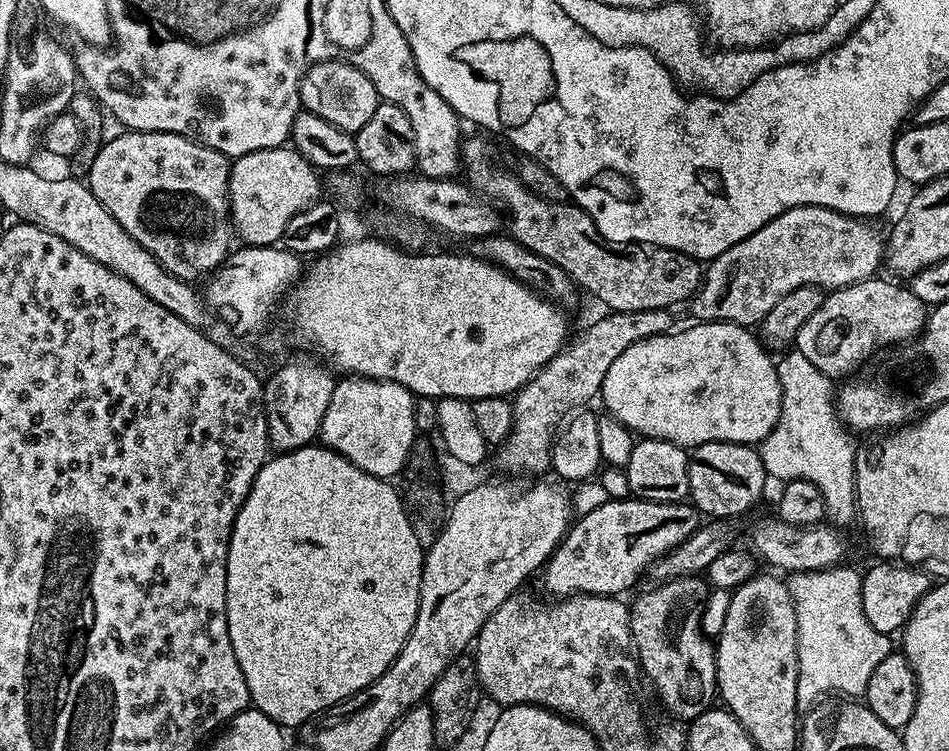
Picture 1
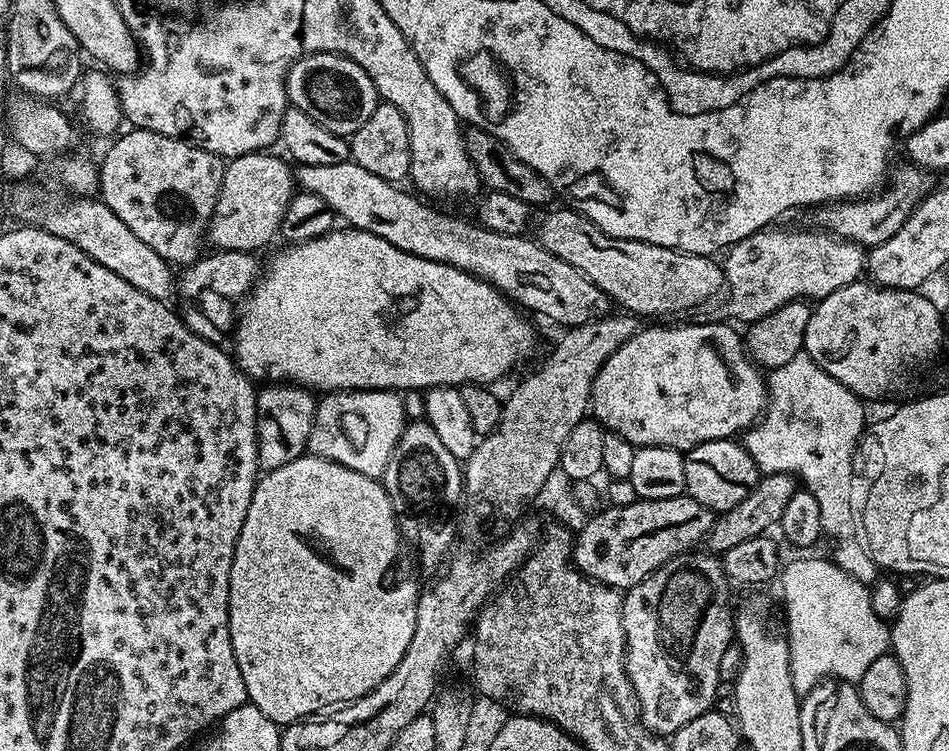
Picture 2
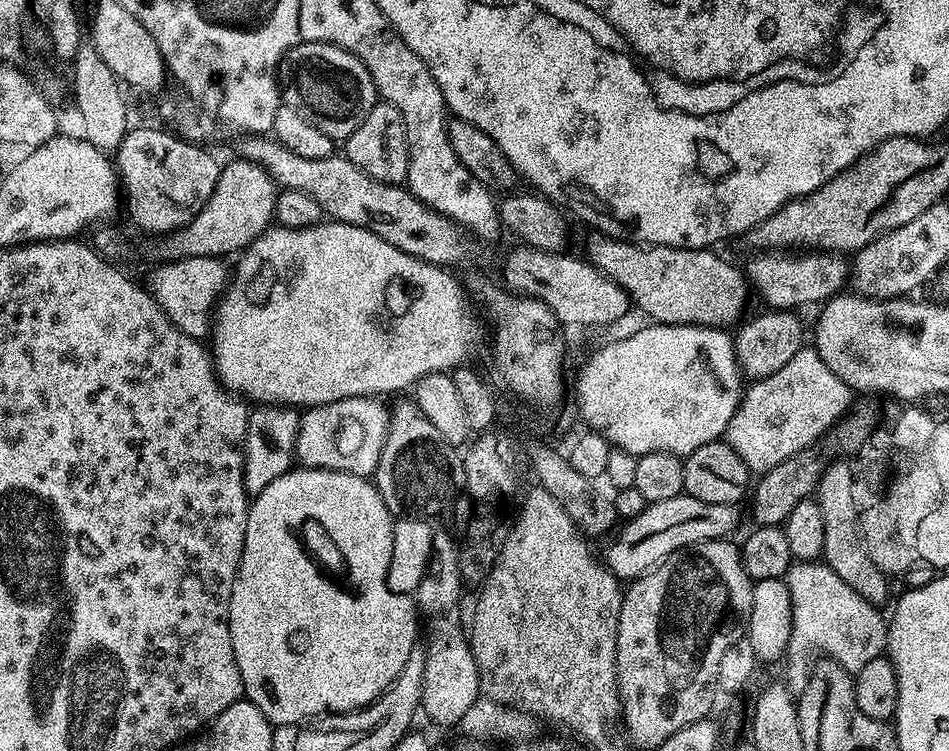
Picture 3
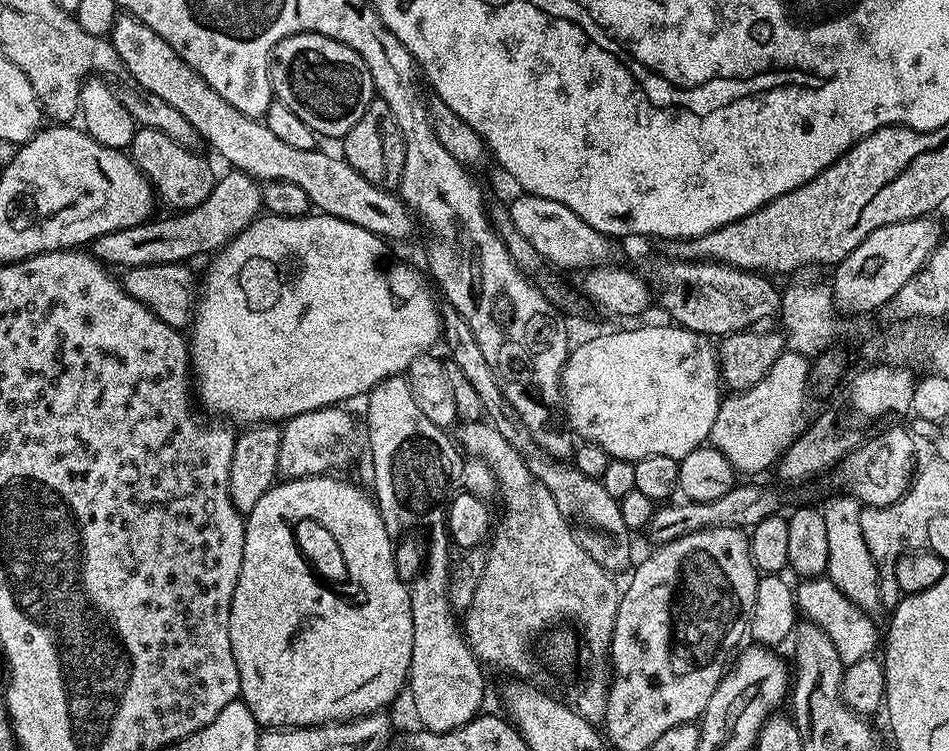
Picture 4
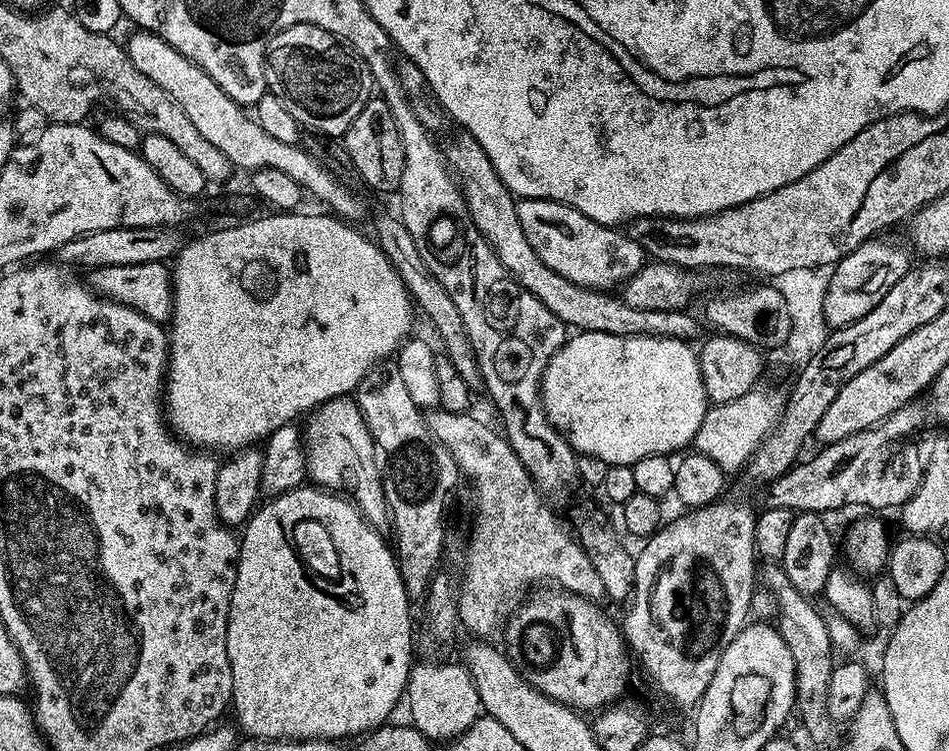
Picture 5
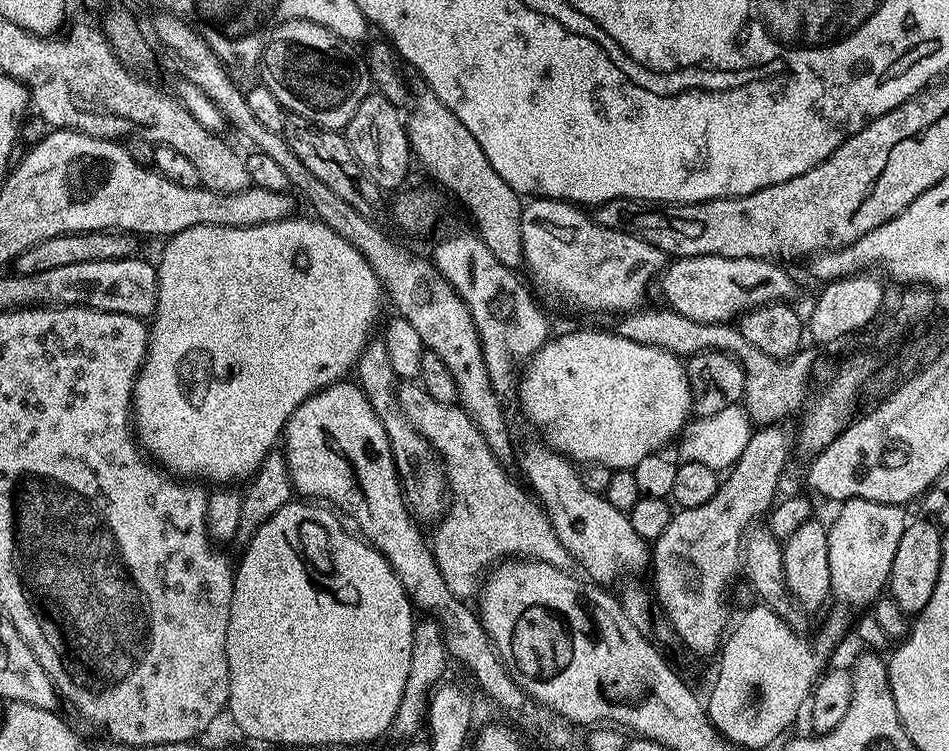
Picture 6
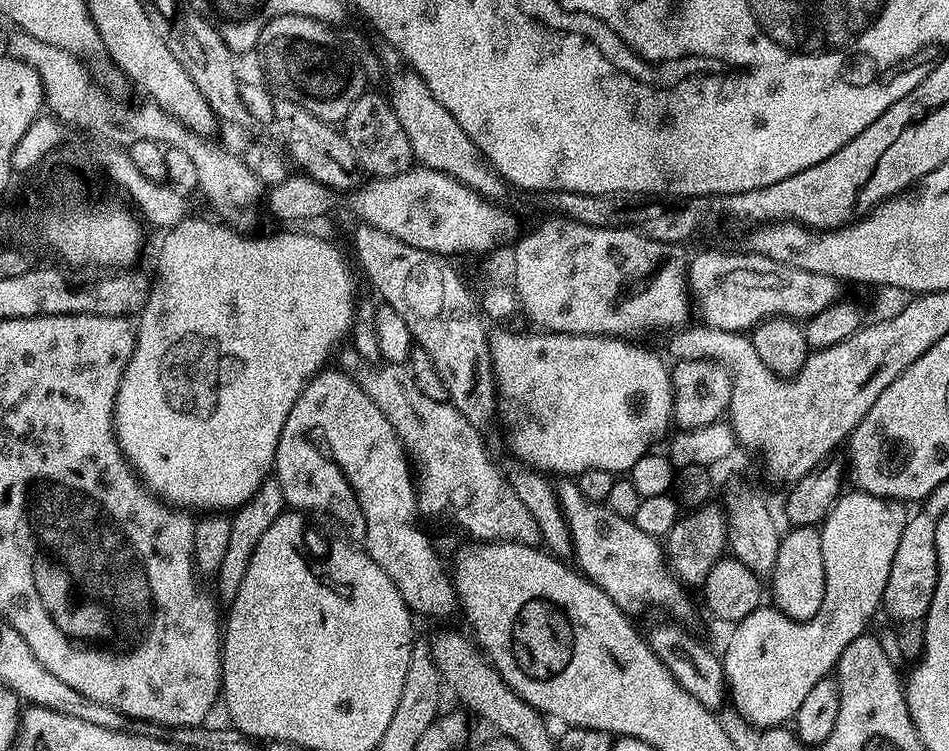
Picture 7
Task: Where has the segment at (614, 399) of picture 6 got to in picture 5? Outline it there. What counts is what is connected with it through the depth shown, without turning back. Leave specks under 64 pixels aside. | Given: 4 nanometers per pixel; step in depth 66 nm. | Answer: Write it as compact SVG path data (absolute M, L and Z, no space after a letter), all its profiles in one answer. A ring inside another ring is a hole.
M577 331L575 334L569 335L567 339L564 341L564 345L557 350L554 354L554 358L550 358L550 362L546 366L546 370L544 371L544 376L540 379L540 399L544 402L544 413L548 415L548 421L552 423L552 425L557 428L563 436L568 439L570 442L570 446L577 454L581 456L593 456L594 458L602 458L602 462L606 462L608 465L614 464L631 464L634 465L642 458L646 458L647 456L666 456L671 457L673 455L672 452L679 453L681 450L679 448L684 448L693 443L695 435L698 434L699 427L702 426L703 416L707 414L710 401L708 399L708 395L706 394L706 390L704 389L704 383L702 382L702 370L700 369L700 357L698 355L697 349L695 347L691 348L693 345L689 343L687 340L679 339L675 336L615 336L614 334L602 334L601 332L582 332Z

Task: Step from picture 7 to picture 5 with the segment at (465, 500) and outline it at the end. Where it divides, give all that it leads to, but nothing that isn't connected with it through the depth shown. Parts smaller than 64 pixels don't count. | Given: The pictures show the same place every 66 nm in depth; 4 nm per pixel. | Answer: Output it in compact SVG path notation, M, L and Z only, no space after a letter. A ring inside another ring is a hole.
M432 410L427 413L428 429L432 431L438 438L438 442L442 442L442 446L446 446L446 450L450 450L450 454L454 458L454 462L460 468L461 477L472 479L472 492L476 495L476 509L472 512L472 533L468 536L468 553L464 556L464 573L458 576L458 610L460 611L460 624L468 627L473 637L476 638L492 638L492 635L499 633L501 629L508 623L508 617L520 607L522 601L540 584L543 580L552 580L553 585L559 586L565 592L573 592L579 596L584 596L587 600L593 602L599 601L605 595L602 586L602 578L598 578L598 570L594 570L594 566L590 562L590 558L580 547L579 543L570 535L569 529L563 528L559 520L556 518L553 505L549 503L545 497L541 496L536 483L530 478L530 474L522 466L522 462L518 462L518 454L514 454L514 450L509 446L507 439L499 431L496 432L488 424L483 424L478 417L472 416L468 412L445 412L443 410Z

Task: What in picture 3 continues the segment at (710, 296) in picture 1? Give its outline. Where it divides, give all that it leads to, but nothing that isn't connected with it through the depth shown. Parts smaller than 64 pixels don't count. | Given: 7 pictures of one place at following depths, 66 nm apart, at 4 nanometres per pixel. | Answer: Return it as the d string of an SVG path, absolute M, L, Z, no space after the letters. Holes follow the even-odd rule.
M760 250L748 260L748 283L772 310L794 310L798 304L827 302L850 280L850 264L843 255L819 250Z

